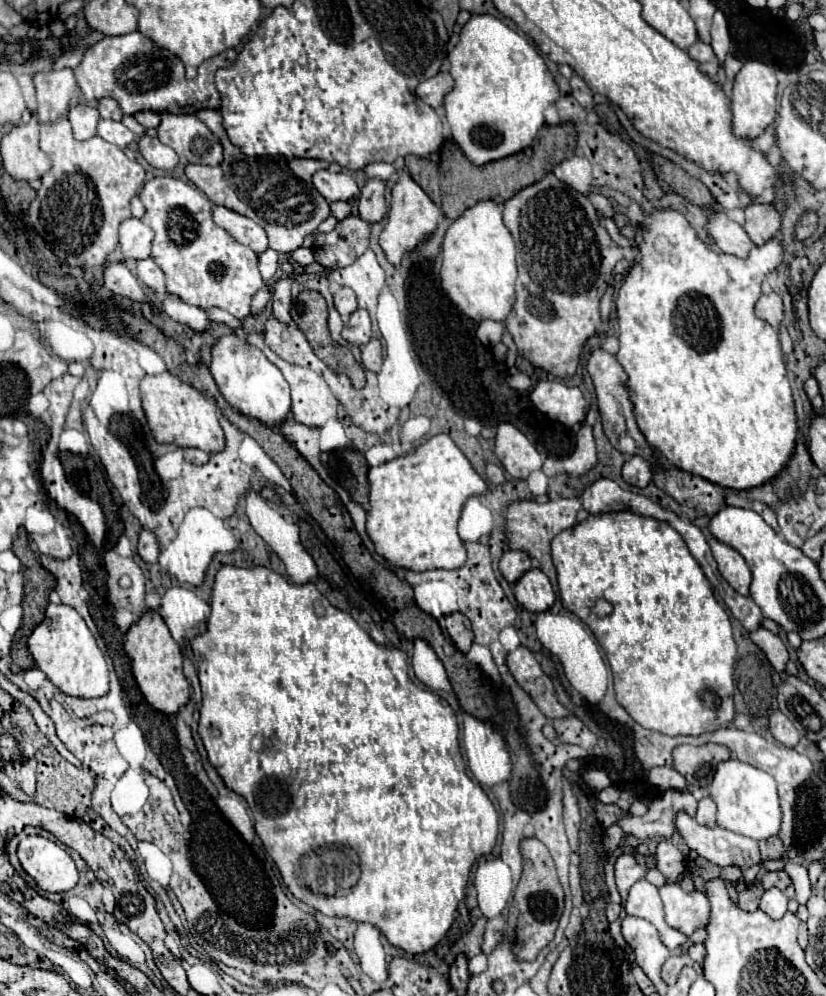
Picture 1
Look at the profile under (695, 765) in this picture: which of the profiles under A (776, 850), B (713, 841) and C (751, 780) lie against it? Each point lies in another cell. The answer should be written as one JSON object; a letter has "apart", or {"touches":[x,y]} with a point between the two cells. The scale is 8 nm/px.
{"A":"apart","B":"apart","C":{"touches":[715,770]}}

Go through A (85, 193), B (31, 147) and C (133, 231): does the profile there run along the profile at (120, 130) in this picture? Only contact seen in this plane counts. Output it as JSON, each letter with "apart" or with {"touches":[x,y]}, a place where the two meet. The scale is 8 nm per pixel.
{"A":{"touches":[110,142]},"B":"apart","C":"apart"}

